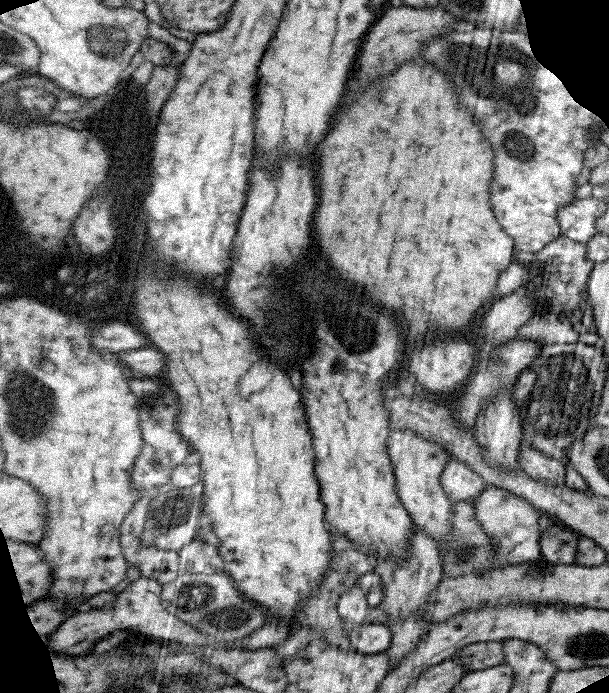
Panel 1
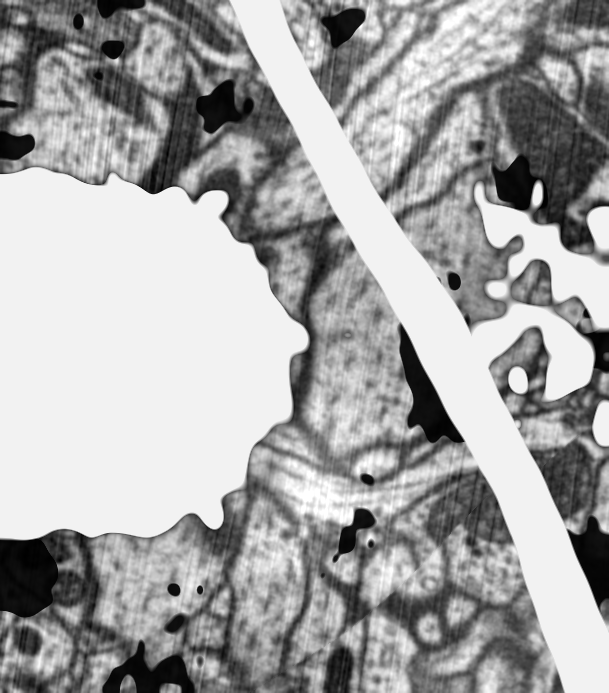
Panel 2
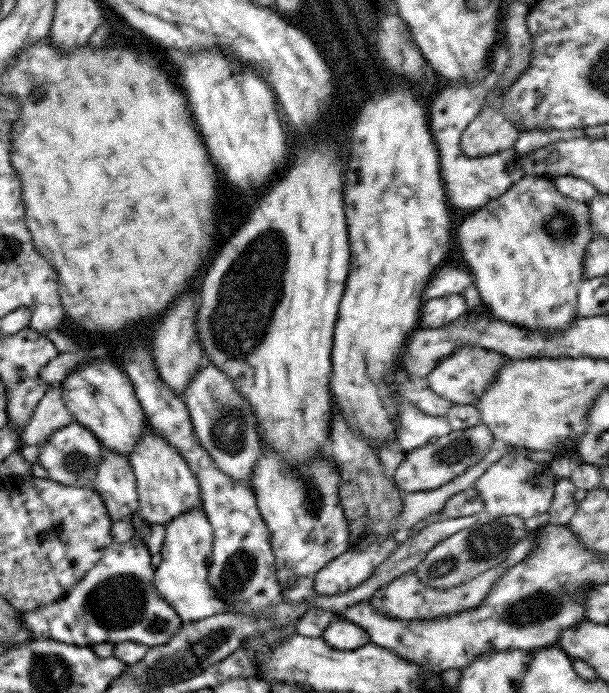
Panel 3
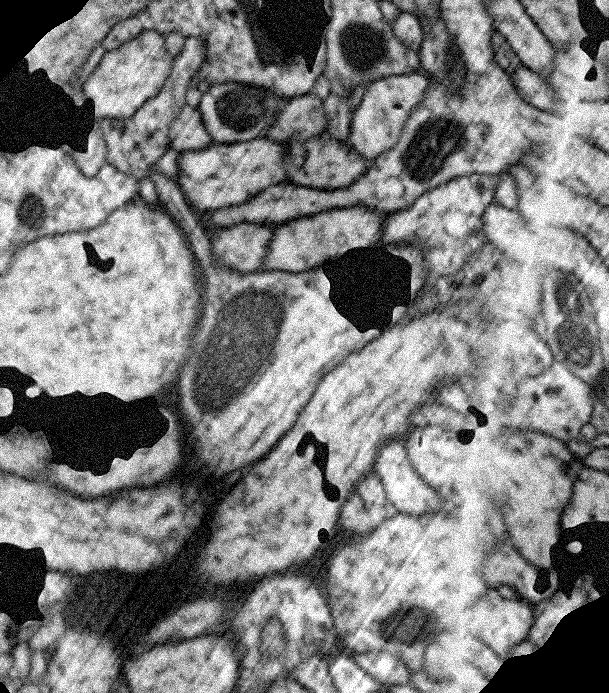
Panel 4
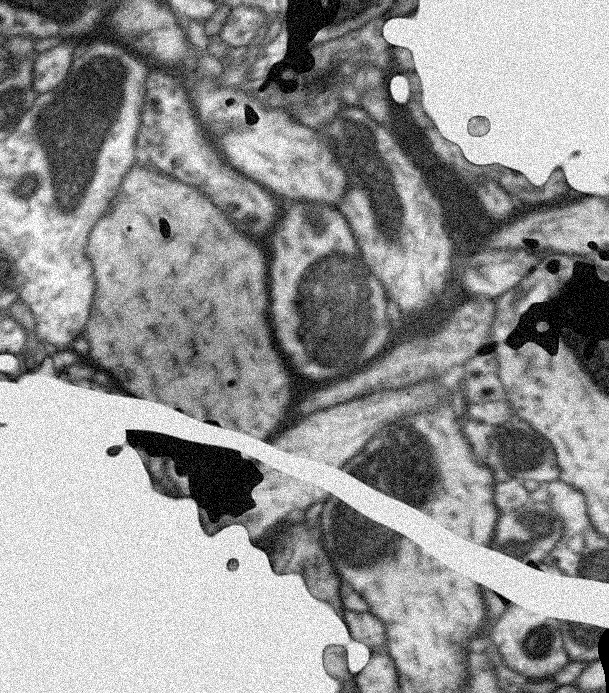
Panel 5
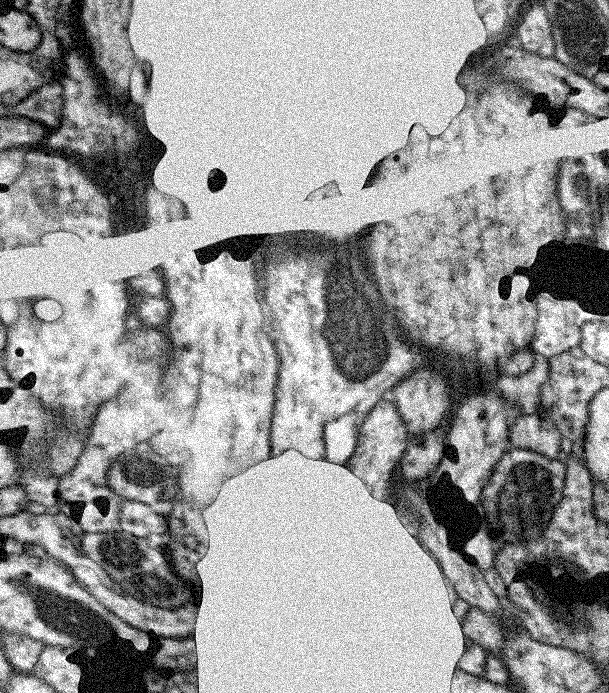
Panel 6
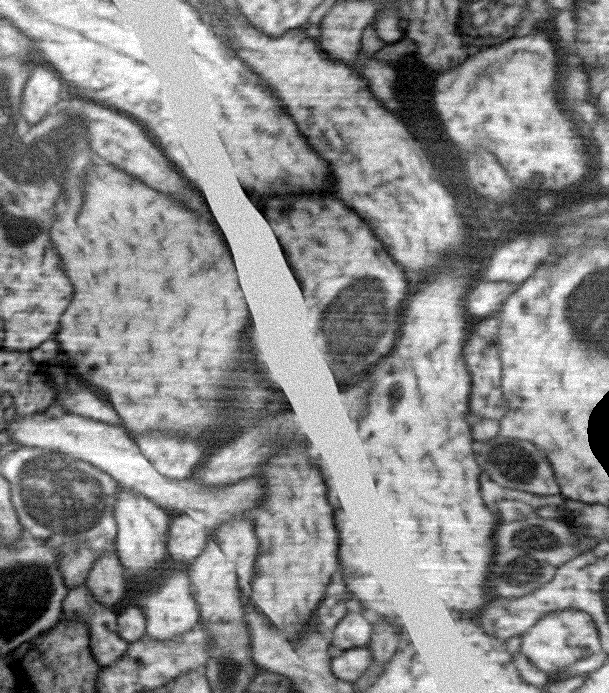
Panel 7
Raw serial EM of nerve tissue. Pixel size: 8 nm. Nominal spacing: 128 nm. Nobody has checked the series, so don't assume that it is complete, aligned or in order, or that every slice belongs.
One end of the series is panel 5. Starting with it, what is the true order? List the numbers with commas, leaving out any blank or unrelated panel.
5, 2, 7, 1, 6, 4, 3

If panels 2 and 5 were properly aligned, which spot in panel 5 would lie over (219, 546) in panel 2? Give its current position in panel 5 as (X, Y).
(354, 542)

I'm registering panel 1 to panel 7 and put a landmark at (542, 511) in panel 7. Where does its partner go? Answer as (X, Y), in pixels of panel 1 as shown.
(162, 578)

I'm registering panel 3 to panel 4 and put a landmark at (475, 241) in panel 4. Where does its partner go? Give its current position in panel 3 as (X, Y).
(336, 552)

